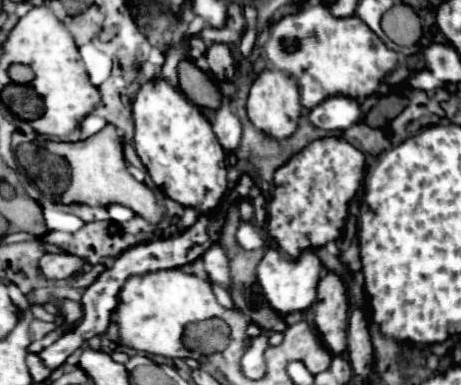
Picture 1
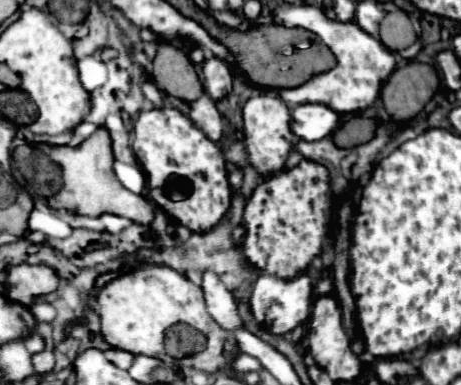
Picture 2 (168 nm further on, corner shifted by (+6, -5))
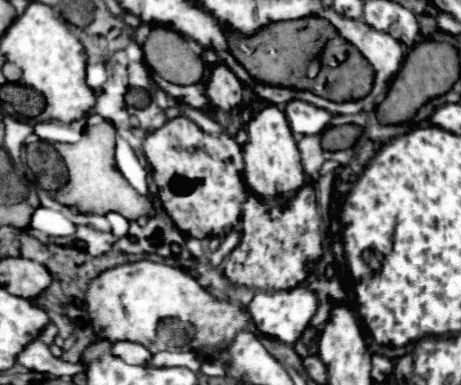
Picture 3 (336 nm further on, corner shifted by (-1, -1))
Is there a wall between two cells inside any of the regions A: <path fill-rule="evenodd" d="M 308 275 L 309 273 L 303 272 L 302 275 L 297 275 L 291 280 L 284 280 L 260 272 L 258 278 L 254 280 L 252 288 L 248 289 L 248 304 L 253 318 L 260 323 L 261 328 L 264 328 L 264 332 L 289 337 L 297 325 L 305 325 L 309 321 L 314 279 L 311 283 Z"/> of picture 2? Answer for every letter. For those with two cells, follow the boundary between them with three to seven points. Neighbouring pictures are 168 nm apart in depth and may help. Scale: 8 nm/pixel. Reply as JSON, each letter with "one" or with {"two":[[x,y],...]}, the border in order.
{"A":"one"}

